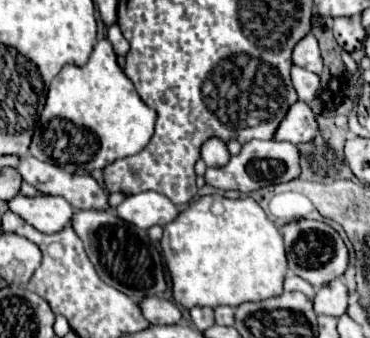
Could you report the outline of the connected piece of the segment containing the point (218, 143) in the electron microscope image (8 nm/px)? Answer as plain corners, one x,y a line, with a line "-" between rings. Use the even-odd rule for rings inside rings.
211,137
211,139
207,139
207,141
203,143
203,147
201,147
201,159
203,159
209,167
223,167
223,165
231,159
231,155
229,155
229,151
227,151
227,145
225,145
221,139

